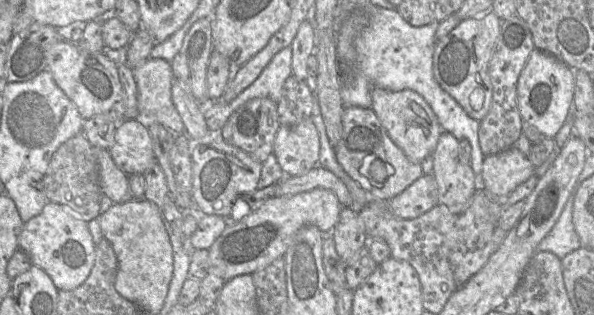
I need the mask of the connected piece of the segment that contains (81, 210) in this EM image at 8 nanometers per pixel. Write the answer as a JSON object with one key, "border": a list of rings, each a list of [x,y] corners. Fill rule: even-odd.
{"border":[[[82,133],[68,139],[53,153],[39,185],[49,201],[67,206],[71,213],[85,222],[100,215],[103,192],[98,177],[96,149]]]}

